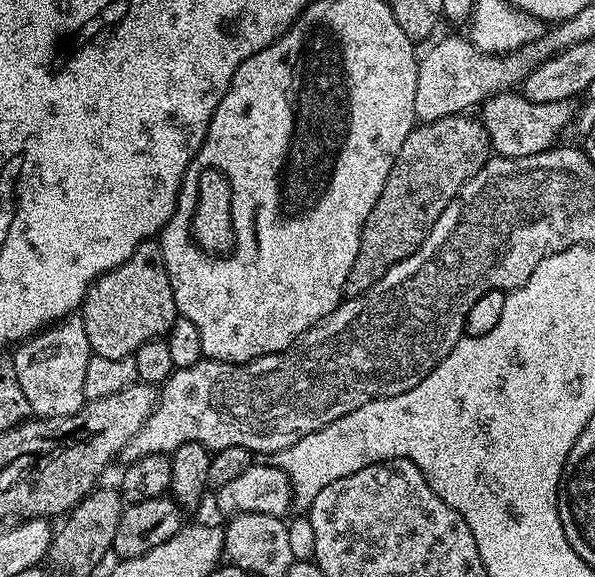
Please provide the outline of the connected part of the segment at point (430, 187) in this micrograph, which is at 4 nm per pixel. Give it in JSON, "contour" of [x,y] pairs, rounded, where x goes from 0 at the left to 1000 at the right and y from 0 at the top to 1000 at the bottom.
{"contour":[[[771,198],[729,208],[724,215],[704,213],[686,232],[659,281],[644,333],[612,385],[605,433],[598,454],[592,454],[592,468],[585,468],[578,501],[583,515],[612,511],[659,468],[659,461],[697,437],[723,404],[733,378],[763,348],[771,326],[817,286],[827,263],[824,241],[808,206],[797,203],[795,208],[790,201],[795,199]]]}

